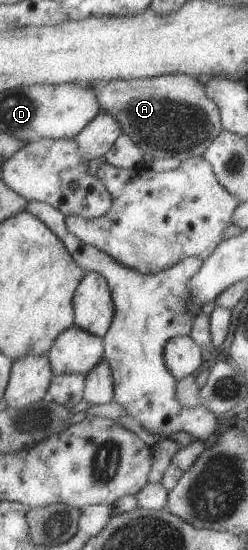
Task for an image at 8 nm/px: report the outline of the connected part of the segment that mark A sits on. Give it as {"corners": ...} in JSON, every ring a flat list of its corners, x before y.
{"corners":[[167,74,154,78,131,78,131,80,95,80,89,84,102,110,111,112,123,126,123,134,129,136,145,154,154,159,179,158,182,162,205,154,213,142,223,133,222,113,211,100,203,85,189,74]]}

